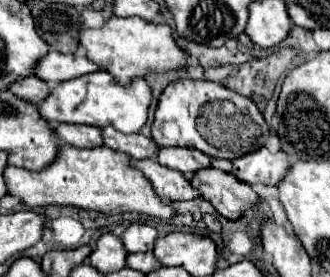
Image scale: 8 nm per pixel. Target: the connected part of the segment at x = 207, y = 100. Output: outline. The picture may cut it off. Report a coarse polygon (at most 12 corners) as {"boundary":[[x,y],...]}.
{"boundary":[[184,79],[158,101],[152,139],[230,161],[270,127],[250,99]]}

